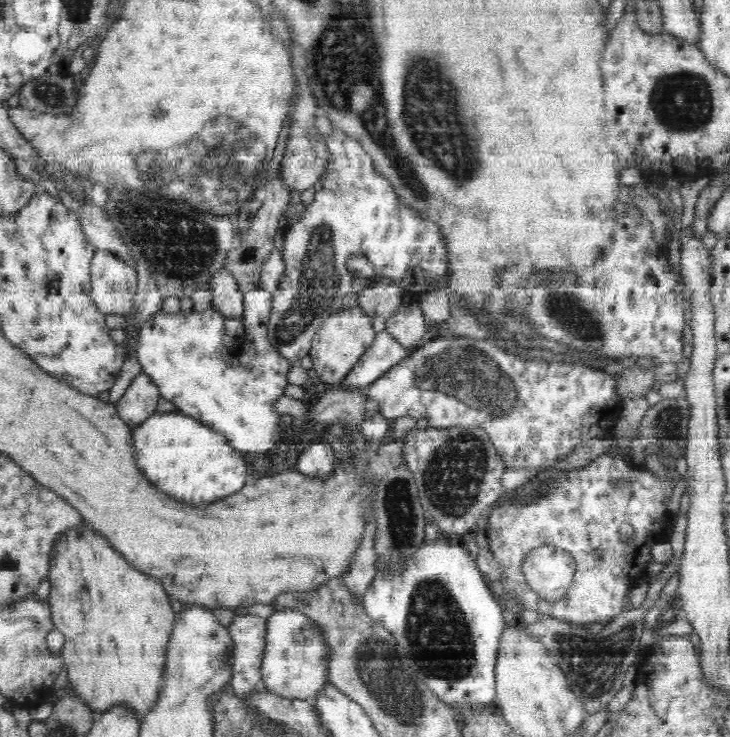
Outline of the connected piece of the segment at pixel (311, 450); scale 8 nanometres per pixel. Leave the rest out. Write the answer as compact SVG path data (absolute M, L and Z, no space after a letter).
M324 442L310 444L298 457L298 472L308 476L321 476L326 479L334 470L333 448Z

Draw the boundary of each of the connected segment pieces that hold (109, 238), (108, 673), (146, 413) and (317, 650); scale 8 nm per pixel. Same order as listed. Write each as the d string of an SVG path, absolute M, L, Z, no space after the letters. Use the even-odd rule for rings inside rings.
M89 196L85 203L82 199L74 200L74 207L88 243L98 250L109 250L122 257L126 264L137 270L130 249L124 246L124 241L115 231L114 223L102 208L93 203Z
M86 523L57 538L51 548L47 579L52 590L46 606L52 612L55 629L65 638L61 656L68 669L66 690L77 692L95 716L114 704L126 704L142 720L157 701L163 670L166 669L167 647L178 616L161 582L134 568L106 537Z
M142 372L132 380L126 393L114 405L128 427L138 427L156 412L159 394L158 388Z
M275 610L266 622L266 648L261 672L266 690L281 697L291 699L313 700L322 688L329 684L329 670L331 660L330 644L326 644L325 636L320 627L308 616L297 610Z

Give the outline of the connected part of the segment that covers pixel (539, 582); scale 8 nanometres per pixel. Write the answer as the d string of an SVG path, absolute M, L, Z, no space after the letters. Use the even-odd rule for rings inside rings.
M560 547L534 548L523 563L528 589L546 601L560 600L567 594L575 570L574 559Z

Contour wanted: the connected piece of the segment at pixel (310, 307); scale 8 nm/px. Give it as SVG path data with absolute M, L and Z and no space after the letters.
M334 128L333 132L325 138L326 147L329 151L329 157L326 160L326 172L323 172L321 180L314 185L315 197L311 204L306 207L304 214L294 222L294 224L284 224L280 237L284 240L284 248L282 248L282 259L284 259L284 274L280 278L278 290L271 295L271 309L267 325L267 338L270 339L271 346L279 351L286 360L296 361L304 358L311 350L312 339L315 332L324 324L324 321L332 316L336 311L342 312L347 310L342 308L343 298L348 294L352 294L352 284L354 284L354 276L350 276L350 272L354 272L356 276L366 276L372 279L372 285L378 281L392 280L396 282L405 292L414 292L414 294L423 294L426 290L440 289L440 278L446 274L447 259L446 259L446 243L442 240L442 235L439 234L437 224L430 223L427 219L422 219L411 208L406 207L405 204L399 202L397 194L393 188L390 187L388 180L384 176L379 176L375 171L373 160L367 155L366 150L361 146L361 142L355 140L353 137L347 136L339 128Z

